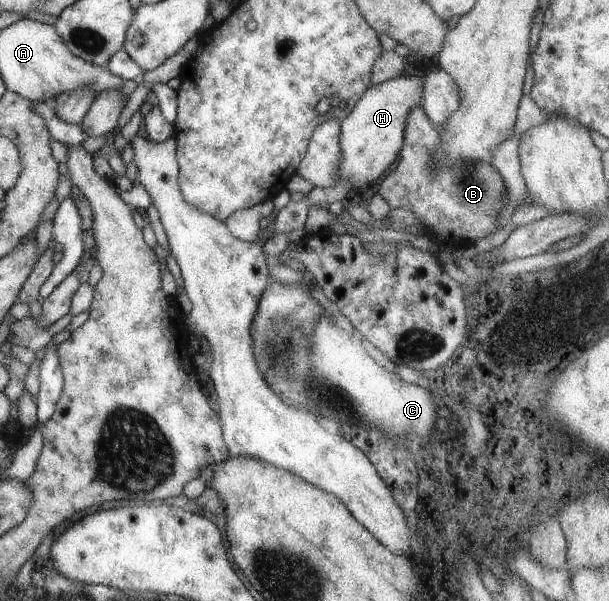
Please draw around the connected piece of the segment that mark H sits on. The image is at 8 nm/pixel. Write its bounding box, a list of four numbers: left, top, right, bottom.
[338,75,425,189]

